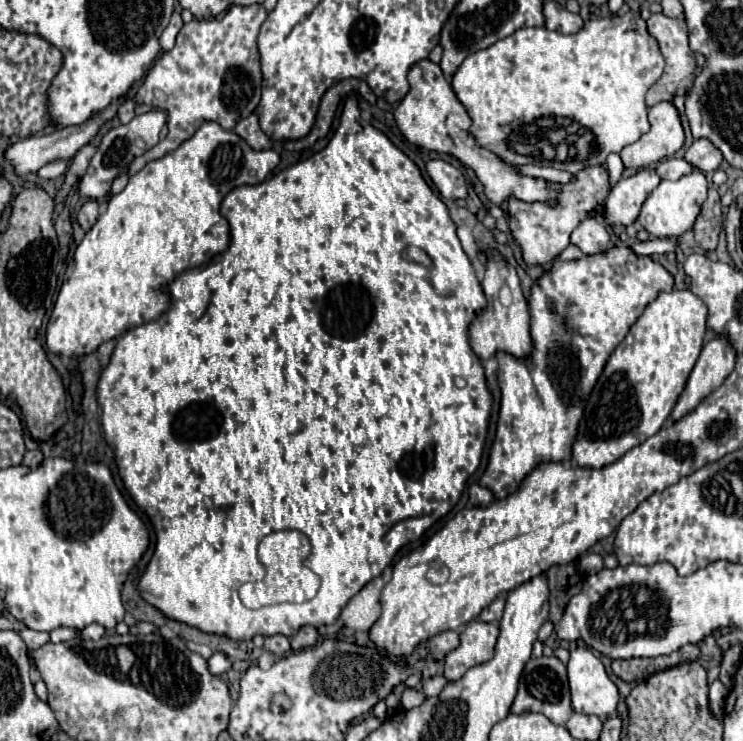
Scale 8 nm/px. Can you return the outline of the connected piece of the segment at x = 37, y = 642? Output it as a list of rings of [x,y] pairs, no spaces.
[[[27,627],[20,630],[19,634],[23,638],[29,650],[36,650],[50,640],[48,633],[34,631]]]

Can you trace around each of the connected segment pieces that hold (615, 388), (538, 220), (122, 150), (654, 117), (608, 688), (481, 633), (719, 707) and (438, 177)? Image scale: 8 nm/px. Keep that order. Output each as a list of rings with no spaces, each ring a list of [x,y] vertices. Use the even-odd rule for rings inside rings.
[[[691,290],[661,292],[607,360],[579,422],[571,460],[579,468],[603,468],[657,434],[671,416],[699,358],[707,306]]]
[[[603,166],[585,168],[575,174],[575,182],[559,184],[563,188],[563,204],[559,208],[547,208],[545,204],[523,204],[521,200],[509,200],[509,228],[515,242],[521,248],[521,258],[527,266],[551,264],[569,246],[571,232],[589,216],[601,216],[601,204],[609,194],[609,176]]]
[[[153,110],[147,114],[137,114],[129,124],[121,124],[117,128],[111,128],[101,138],[101,144],[97,146],[97,152],[91,158],[85,176],[79,180],[79,194],[85,198],[95,198],[95,200],[107,196],[111,182],[117,176],[125,174],[137,156],[143,156],[147,150],[151,150],[153,146],[159,144],[159,132],[161,132],[163,124],[165,124],[165,114],[159,110]]]
[[[659,102],[649,108],[651,130],[621,152],[625,168],[647,168],[663,158],[671,158],[685,144],[679,110],[673,102]]]
[[[575,648],[567,662],[573,710],[607,718],[615,714],[619,690],[605,672],[603,662],[589,648]]]
[[[471,620],[461,632],[461,644],[445,656],[445,680],[459,680],[469,668],[485,664],[495,654],[495,644],[499,636],[497,622]]]
[[[717,678],[715,682],[709,684],[709,708],[715,716],[723,716],[723,704],[725,704],[725,696],[727,696],[727,688],[725,684]]]
[[[429,160],[427,162],[427,174],[431,174],[431,180],[439,194],[443,198],[467,198],[467,184],[459,168],[445,160]]]

